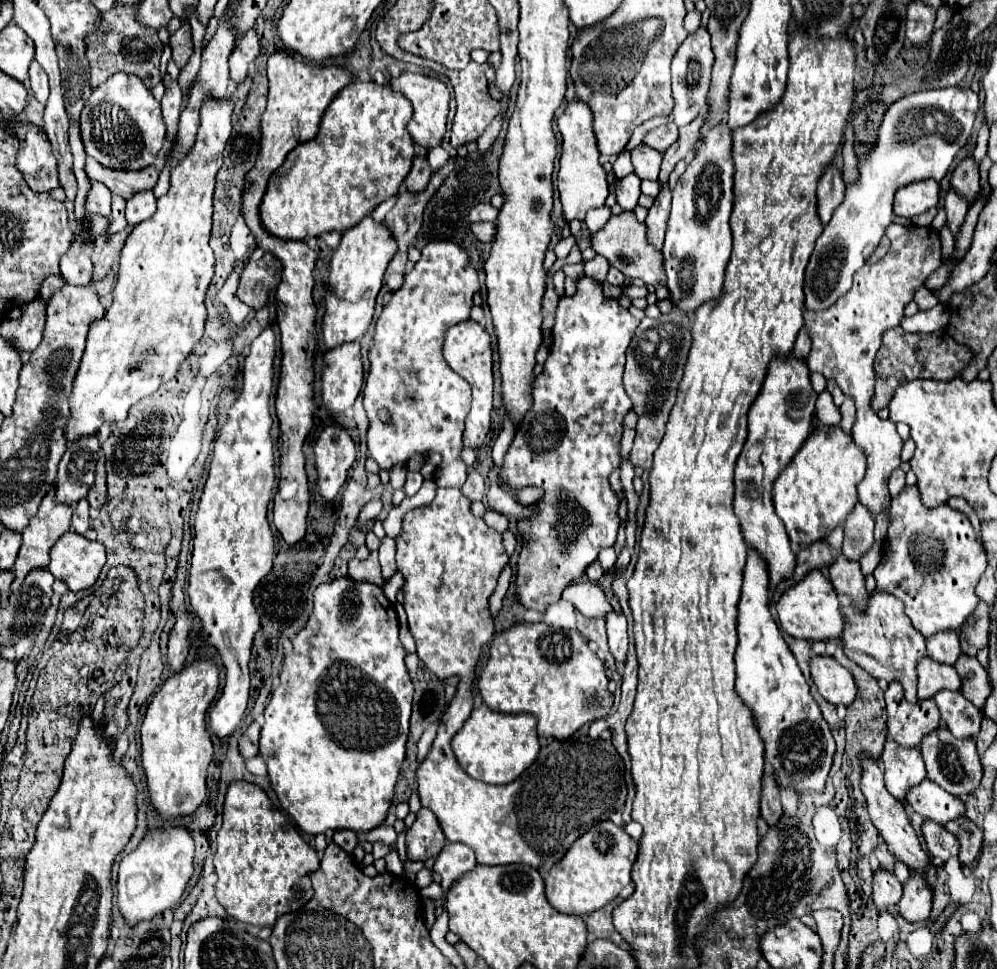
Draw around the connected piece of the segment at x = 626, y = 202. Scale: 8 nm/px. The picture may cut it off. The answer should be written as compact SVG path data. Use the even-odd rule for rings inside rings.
M634 173L626 175L616 183L616 203L624 211L632 211L638 203L638 197L640 197L640 179Z

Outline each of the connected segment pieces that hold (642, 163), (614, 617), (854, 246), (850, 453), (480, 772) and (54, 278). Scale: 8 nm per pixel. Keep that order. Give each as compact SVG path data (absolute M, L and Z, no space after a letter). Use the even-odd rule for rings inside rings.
M640 145L636 149L630 151L632 155L632 165L634 165L634 173L640 179L658 179L658 171L660 171L660 161L662 155L656 149L650 149L646 145Z
M608 613L606 617L606 631L608 631L608 645L610 653L614 655L618 665L626 663L628 653L628 635L626 635L626 619L618 613Z
M960 87L918 91L894 101L888 107L880 127L876 149L866 159L866 163L862 163L858 183L846 187L844 203L840 205L840 209L836 209L830 223L824 227L822 235L816 239L816 249L810 257L810 263L806 267L806 279L804 279L804 295L806 295L808 311L822 311L832 307L838 301L838 297L842 297L852 287L852 275L872 257L872 253L876 251L884 235L884 229L894 219L892 199L898 187L908 185L916 179L936 179L940 183L940 179L946 175L948 167L952 165L956 153L968 141L978 109L980 109L978 95L972 89L960 89Z
M838 425L822 427L810 433L802 449L796 453L792 463L776 479L772 501L776 515L782 519L786 533L796 545L812 545L828 537L830 531L844 525L854 505L858 503L856 485L866 475L866 457L862 449L842 433Z
M480 705L466 719L464 727L452 737L452 751L460 767L474 779L488 785L504 785L514 781L524 769L532 765L538 757L538 735L536 735L536 717L528 713L500 713L492 711L488 705Z
M50 275L44 283L42 283L42 291L40 293L44 293L44 301L48 301L48 297L56 291L56 289L60 289L64 283L60 281L60 277L58 275Z

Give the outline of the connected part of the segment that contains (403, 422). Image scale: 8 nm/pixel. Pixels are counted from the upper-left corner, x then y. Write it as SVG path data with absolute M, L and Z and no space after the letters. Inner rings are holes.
M440 241L440 243L428 243L424 249L422 249L422 257L420 261L414 265L414 269L410 273L404 275L404 285L392 293L392 299L384 305L378 321L376 321L376 333L374 333L374 339L372 339L372 345L370 345L370 351L368 351L368 359L370 359L370 373L368 373L368 379L366 379L366 389L364 389L364 411L368 415L368 431L366 431L366 439L368 439L368 455L382 467L382 469L392 469L394 465L398 463L406 463L406 459L418 451L418 453L440 453L443 457L443 463L448 467L448 472L442 472L441 480L435 480L438 487L441 488L458 488L464 485L467 479L467 466L460 461L460 451L462 451L462 431L464 431L464 421L466 421L466 415L470 413L470 403L472 403L472 389L468 385L466 379L462 379L458 373L454 373L450 369L450 365L444 361L442 357L442 341L444 341L444 331L464 319L470 319L470 309L472 309L472 295L480 289L480 283L478 283L478 273L476 269L468 263L468 255L464 249L460 249L458 245L450 243L450 241ZM380 407L386 407L390 413L392 413L392 425L386 425L378 419L378 409Z

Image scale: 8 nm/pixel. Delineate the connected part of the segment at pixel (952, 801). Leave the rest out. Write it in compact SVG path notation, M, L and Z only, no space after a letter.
M924 779L924 783L916 785L916 789L908 793L908 805L914 813L940 825L946 825L948 821L966 815L966 807L958 797L944 793L944 789L940 789L936 783L928 779Z

